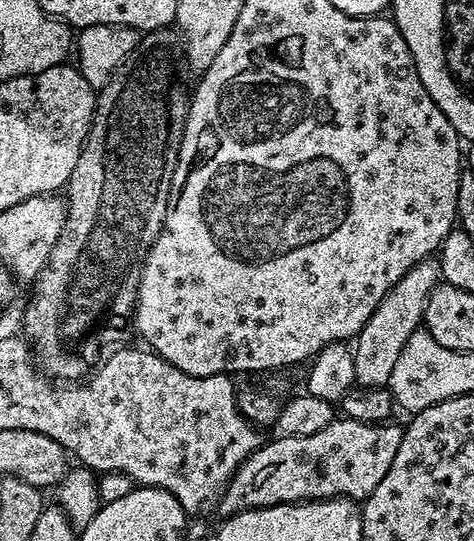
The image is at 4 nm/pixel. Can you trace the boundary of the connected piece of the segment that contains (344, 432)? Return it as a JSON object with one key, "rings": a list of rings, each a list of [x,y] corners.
{"rings":[[[336,417],[328,425],[324,425],[324,429],[320,429],[320,433],[308,433],[308,437],[274,437],[271,443],[263,442],[247,459],[236,469],[236,473],[230,482],[226,484],[220,498],[217,500],[219,516],[229,517],[238,511],[250,511],[254,507],[271,507],[272,505],[280,505],[281,503],[313,503],[316,499],[353,499],[355,501],[364,501],[372,493],[372,489],[376,489],[376,485],[380,485],[384,473],[388,473],[388,469],[392,466],[392,460],[396,458],[396,449],[400,449],[400,441],[402,440],[403,428],[397,427],[394,421],[385,423],[361,423],[355,419],[347,419],[345,417]]]}

